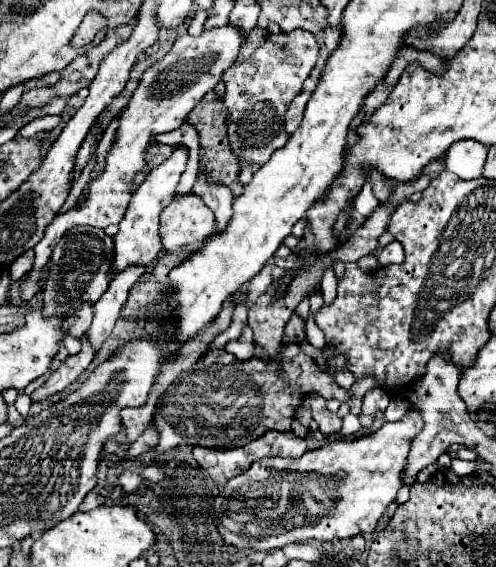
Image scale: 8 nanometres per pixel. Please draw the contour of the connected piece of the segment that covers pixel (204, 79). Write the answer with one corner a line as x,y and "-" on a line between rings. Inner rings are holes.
234,24
206,30
200,36
184,34
184,36
176,38
172,50
160,62
156,62
152,68
148,68
144,72
140,86
136,88
136,92
130,98
128,110
120,118
120,128
116,134
118,140
108,152
106,170
102,172
102,176
98,180
92,182
88,200
80,208
72,208
70,212
56,216
56,220
52,220
52,224
48,226
44,240
40,240
40,244
36,244
34,268
28,274
26,282
20,284
20,298
24,302
30,302
36,296
36,292
40,288
40,272
48,264
52,250
56,248
56,244
60,242
60,238
64,236
64,232
68,228
80,226
80,224
88,224
94,228
106,228
106,226
118,224
122,220
126,206
130,202
130,196
132,196
130,182
138,172
144,170
144,164
146,164
144,152
148,150
152,138
162,132
172,132
184,124
188,112
204,98
206,92
210,92
222,80
224,70
228,70
236,62
244,42
246,42
246,38
240,34
238,26
234,26

